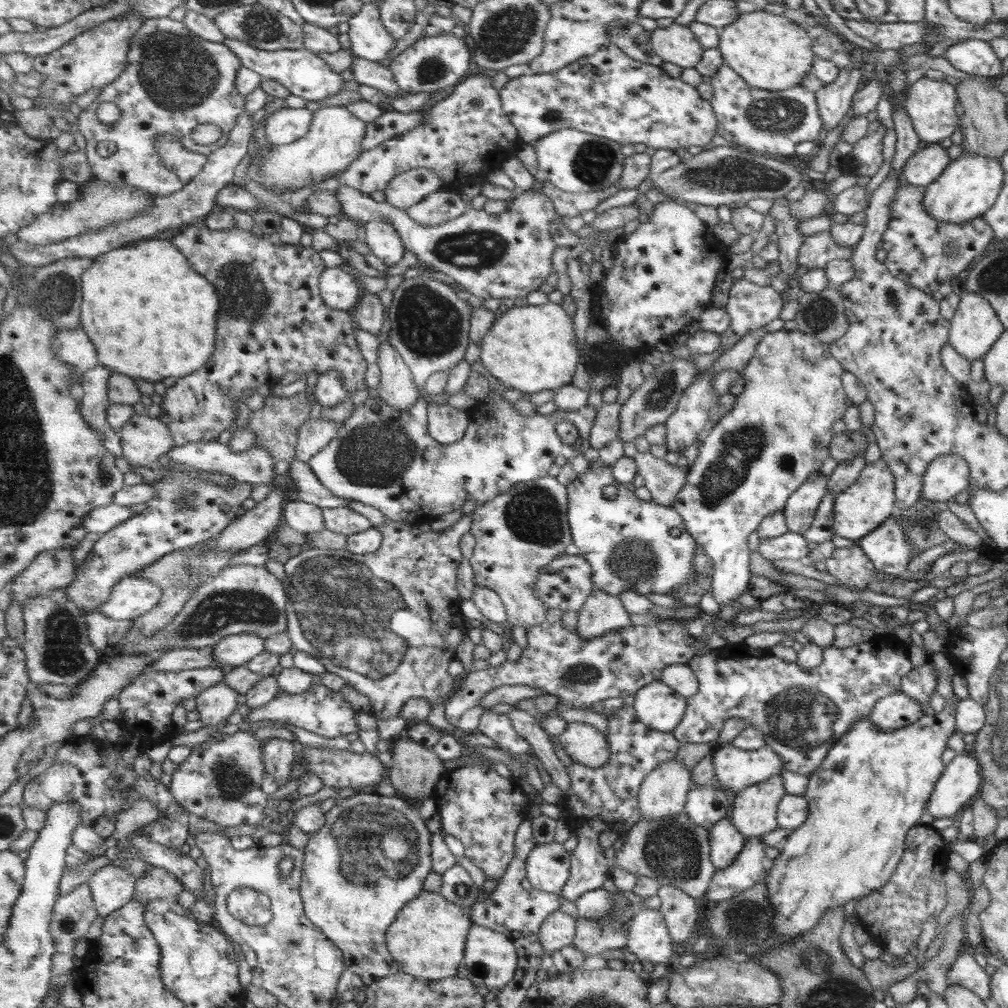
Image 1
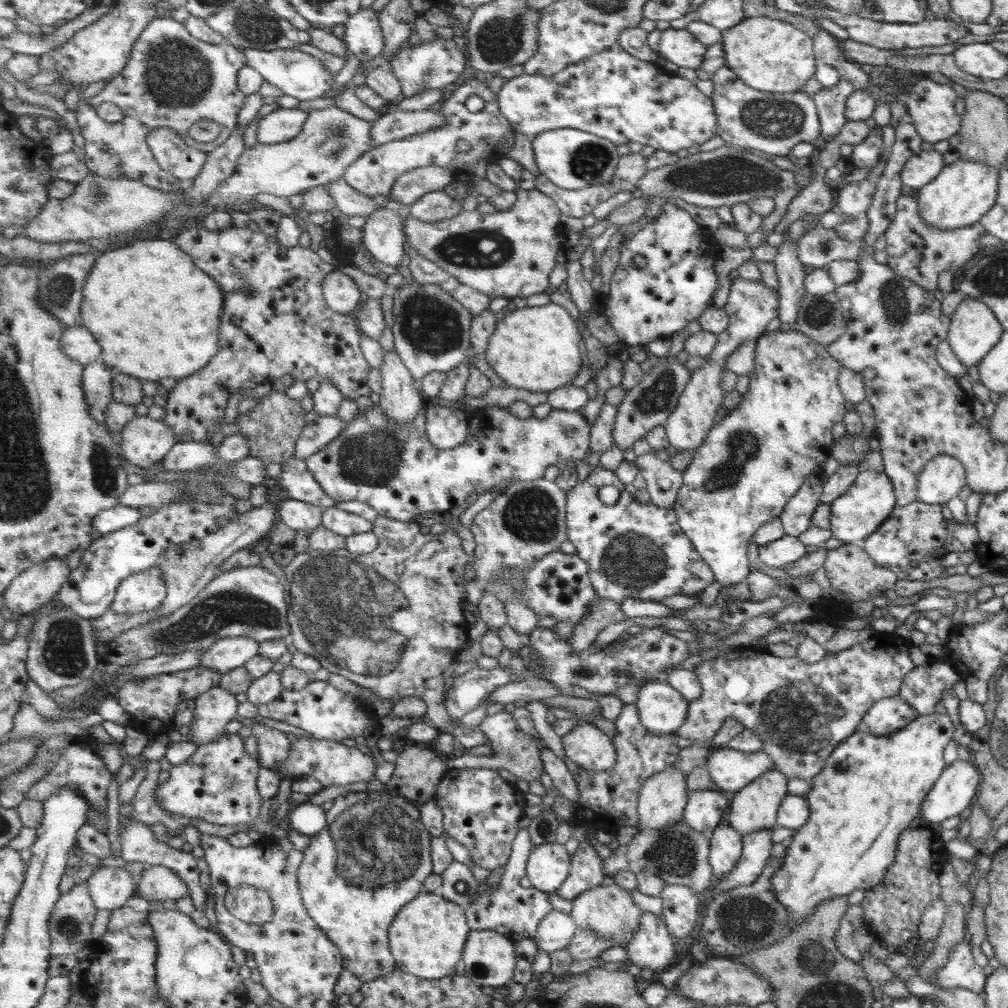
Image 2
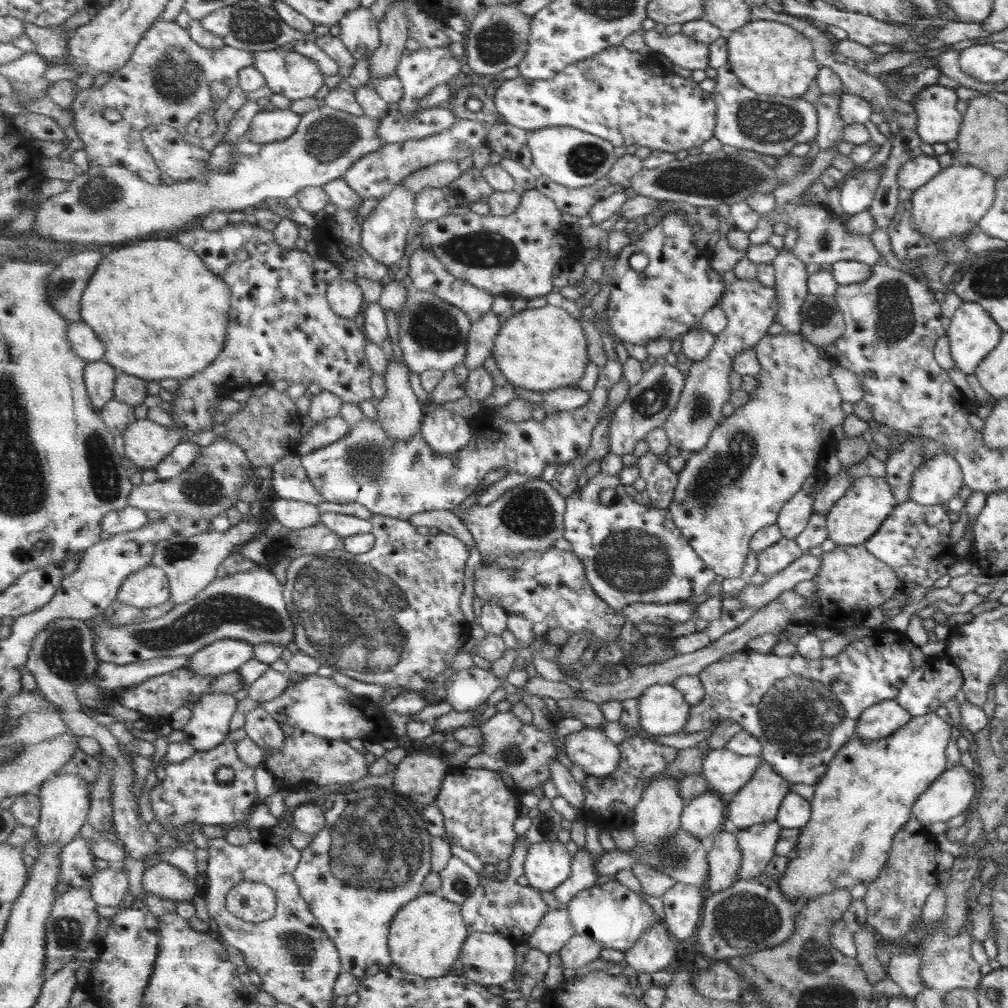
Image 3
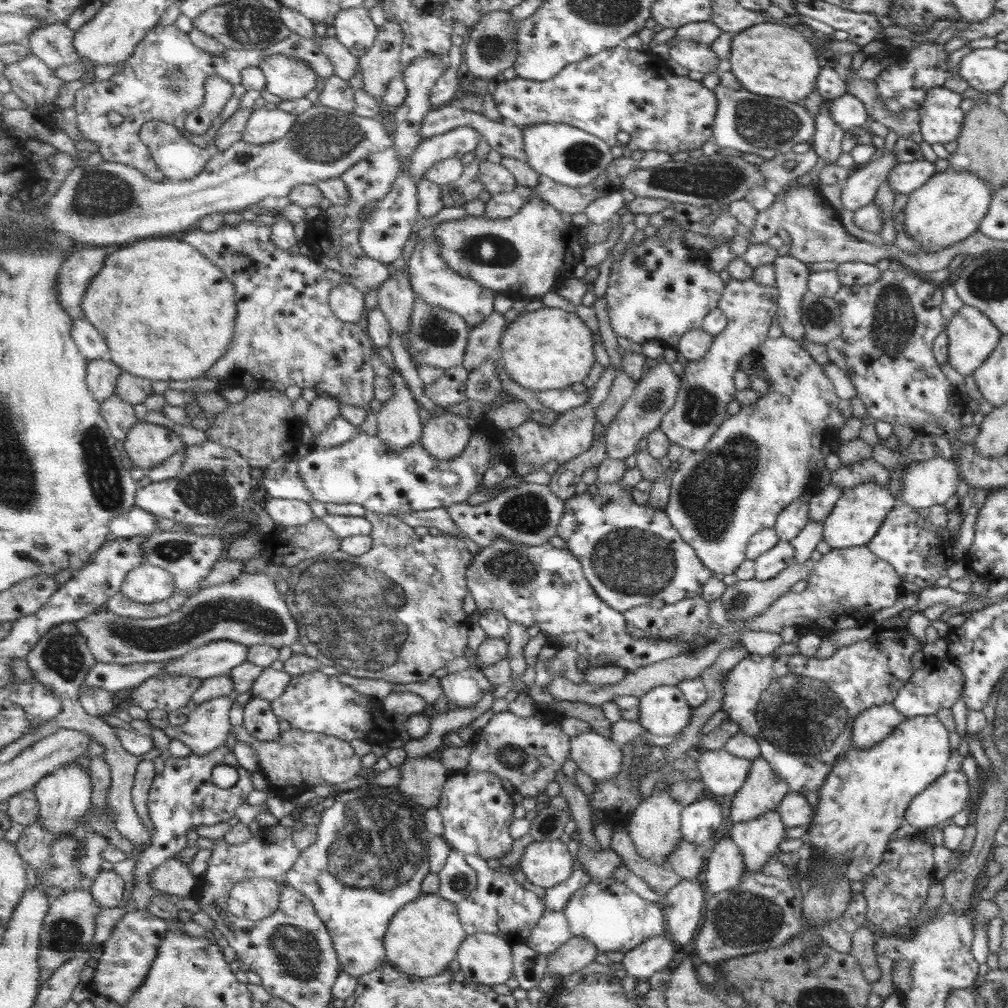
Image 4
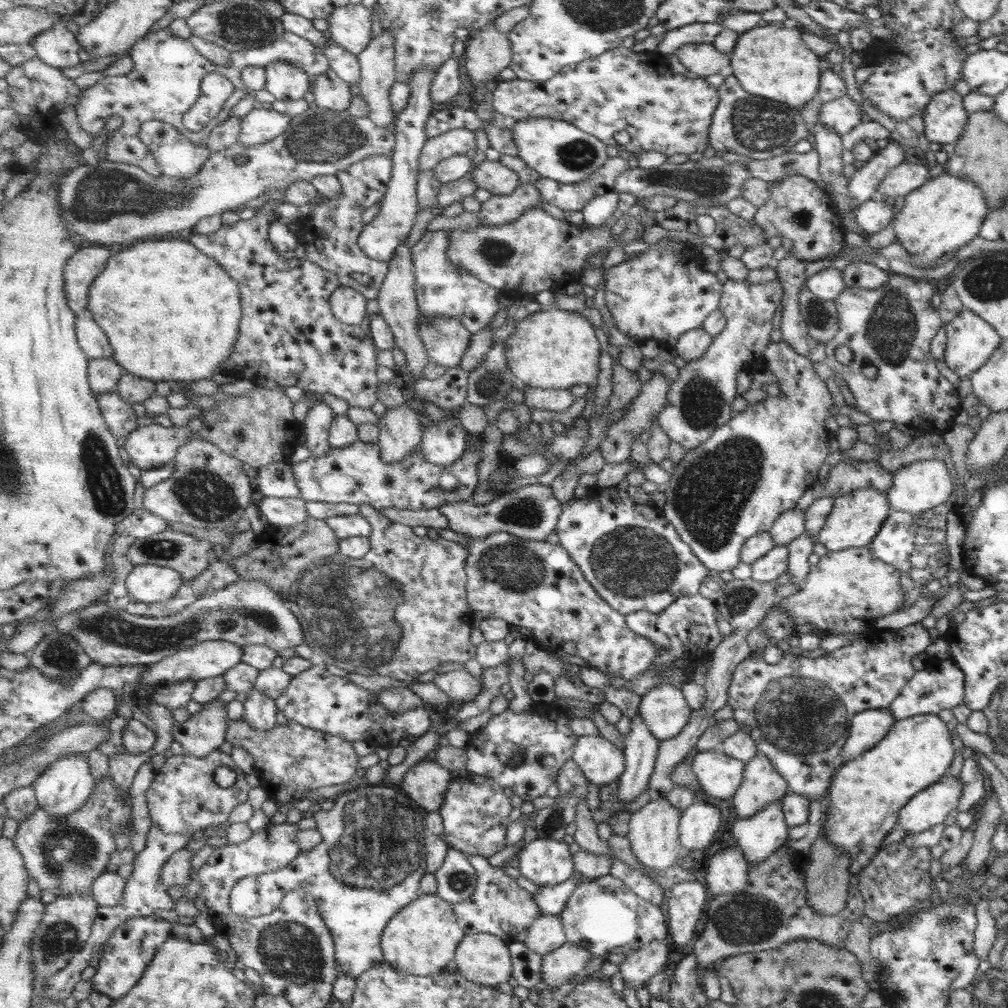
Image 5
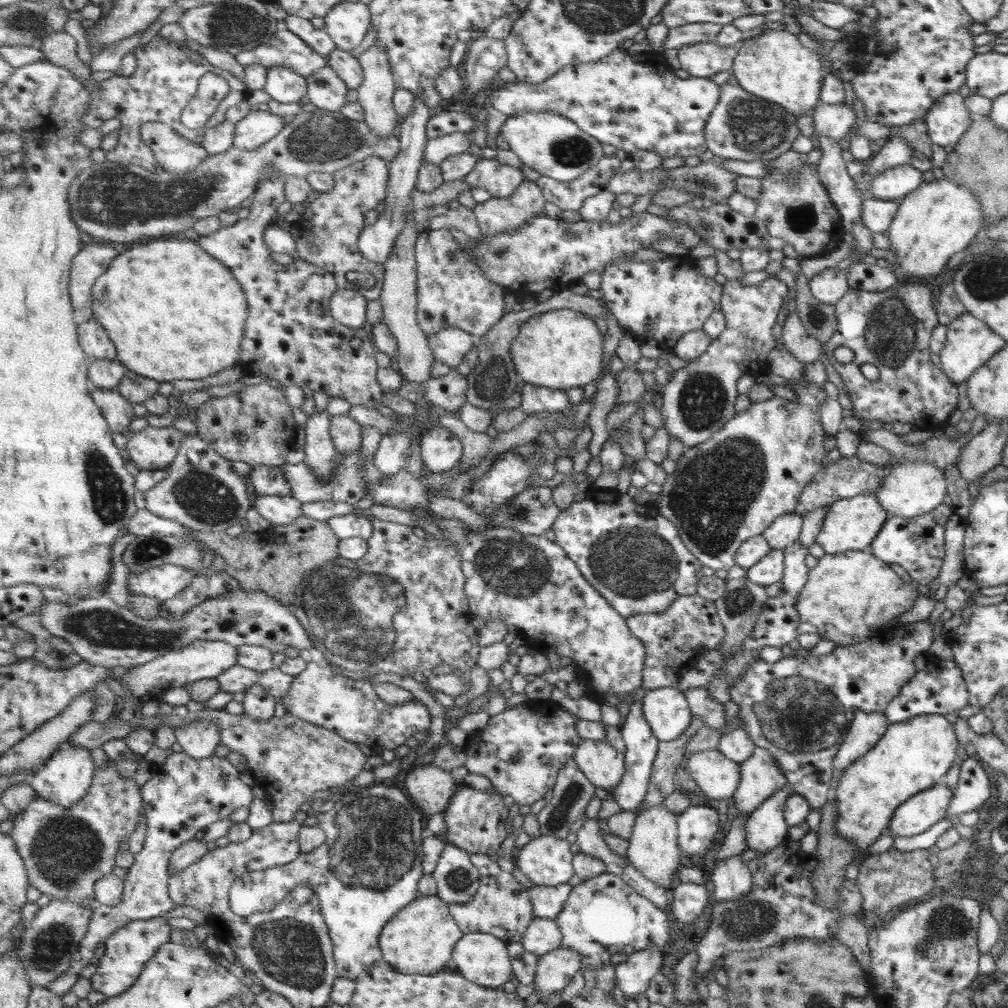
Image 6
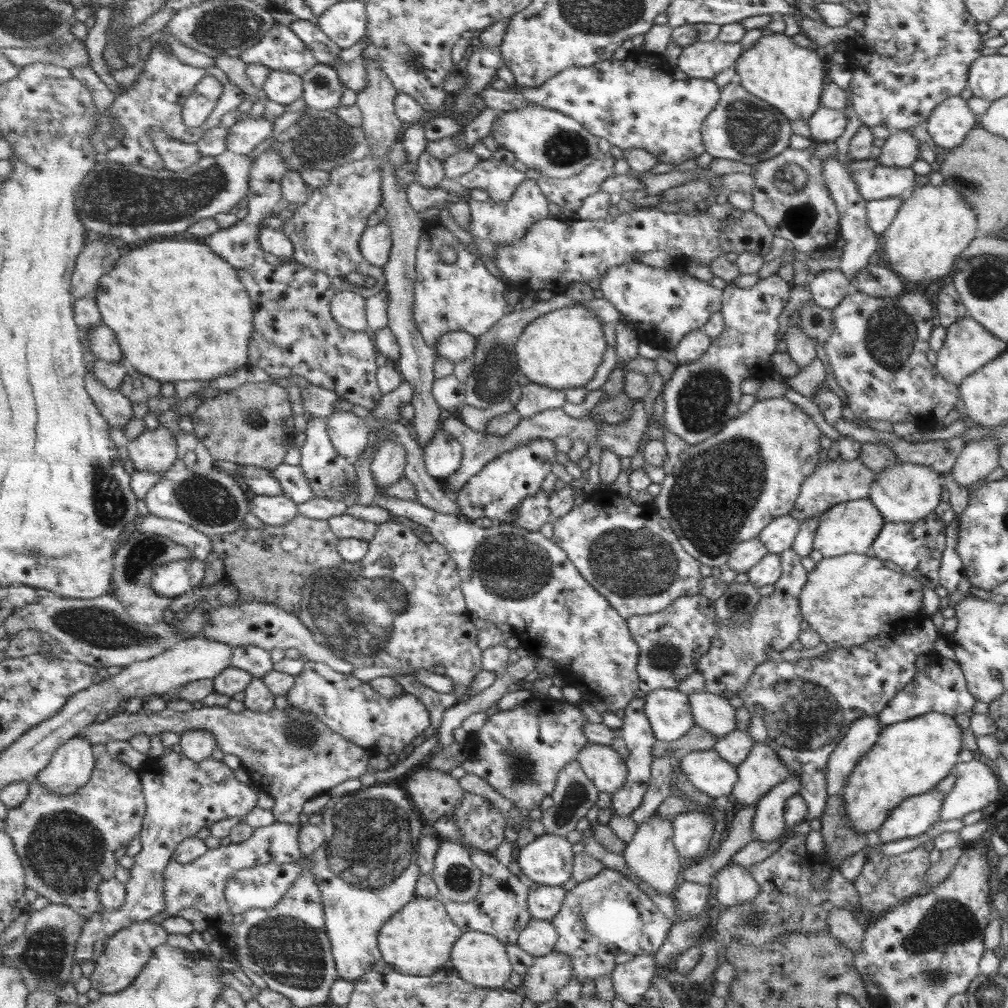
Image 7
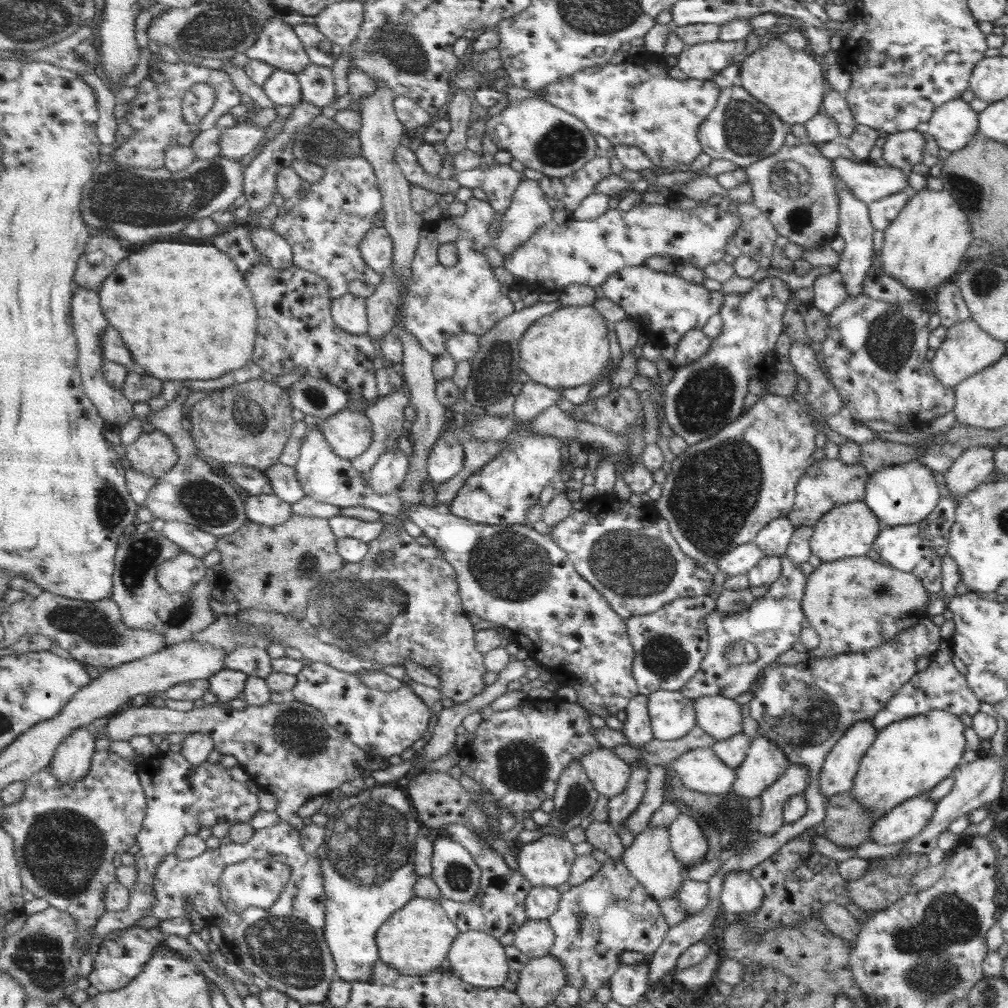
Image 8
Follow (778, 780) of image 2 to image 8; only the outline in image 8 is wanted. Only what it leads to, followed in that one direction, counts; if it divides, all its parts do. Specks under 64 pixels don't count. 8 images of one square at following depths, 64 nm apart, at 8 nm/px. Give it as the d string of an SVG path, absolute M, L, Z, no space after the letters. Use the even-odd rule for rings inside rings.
M756 734L749 742L748 759L734 768L736 780L732 790L745 798L760 796L761 791L773 783L789 765L787 755L762 734Z

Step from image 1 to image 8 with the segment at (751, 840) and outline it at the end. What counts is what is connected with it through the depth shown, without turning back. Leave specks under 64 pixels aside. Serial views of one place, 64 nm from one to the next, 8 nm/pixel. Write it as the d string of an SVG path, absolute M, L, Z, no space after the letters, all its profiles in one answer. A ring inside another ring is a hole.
M793 763L787 765L787 769L761 791L759 796L761 810L752 821L752 827L762 835L769 835L777 831L783 824L782 806L788 797L802 794L807 788L809 771L805 765Z

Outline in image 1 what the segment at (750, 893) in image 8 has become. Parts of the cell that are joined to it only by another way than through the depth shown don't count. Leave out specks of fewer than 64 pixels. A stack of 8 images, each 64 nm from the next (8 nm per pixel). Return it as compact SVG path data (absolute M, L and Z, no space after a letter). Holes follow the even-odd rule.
M727 816L715 822L709 829L709 860L713 868L727 868L739 854L743 843L744 836L737 832Z

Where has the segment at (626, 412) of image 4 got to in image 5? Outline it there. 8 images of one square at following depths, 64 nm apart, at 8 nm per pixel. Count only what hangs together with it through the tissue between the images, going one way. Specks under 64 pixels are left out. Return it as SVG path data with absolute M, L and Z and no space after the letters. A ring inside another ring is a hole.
M655 371L652 373L651 379L643 384L643 392L627 406L627 412L625 412L623 418L610 426L606 437L599 444L600 452L603 454L606 462L621 464L625 460L630 460L631 448L635 437L639 437L640 432L645 429L652 430L655 422L659 420L659 414L661 414L663 407L667 405L671 382L671 380L665 378L660 372Z

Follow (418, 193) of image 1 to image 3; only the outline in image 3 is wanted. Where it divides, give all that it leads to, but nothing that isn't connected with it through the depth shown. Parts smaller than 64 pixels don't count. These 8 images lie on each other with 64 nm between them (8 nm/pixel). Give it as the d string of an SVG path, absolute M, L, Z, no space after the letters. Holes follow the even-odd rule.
M445 161L413 172L409 176L405 176L401 183L407 185L407 187L411 187L415 191L415 194L417 194L429 186L442 189L444 186L461 178L463 173L458 163L455 163L455 161Z

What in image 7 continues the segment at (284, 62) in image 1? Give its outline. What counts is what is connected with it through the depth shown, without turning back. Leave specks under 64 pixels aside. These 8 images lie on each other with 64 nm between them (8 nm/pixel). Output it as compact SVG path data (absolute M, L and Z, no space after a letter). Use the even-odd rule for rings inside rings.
M275 69L263 85L268 98L281 105L289 105L304 97L304 88L302 76Z

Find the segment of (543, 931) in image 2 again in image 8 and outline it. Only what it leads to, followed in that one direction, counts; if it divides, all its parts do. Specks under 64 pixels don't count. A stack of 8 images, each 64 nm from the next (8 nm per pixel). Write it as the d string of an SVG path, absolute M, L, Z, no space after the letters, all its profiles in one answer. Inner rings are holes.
M529 919L514 939L514 946L531 959L550 955L555 944L556 933L548 920Z

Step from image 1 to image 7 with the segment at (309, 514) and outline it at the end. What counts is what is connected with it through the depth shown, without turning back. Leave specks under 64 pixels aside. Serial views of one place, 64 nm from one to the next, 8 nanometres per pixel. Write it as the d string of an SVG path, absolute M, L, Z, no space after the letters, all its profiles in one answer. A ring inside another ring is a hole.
M256 495L250 501L250 512L264 525L286 526L297 516L297 504L284 495Z

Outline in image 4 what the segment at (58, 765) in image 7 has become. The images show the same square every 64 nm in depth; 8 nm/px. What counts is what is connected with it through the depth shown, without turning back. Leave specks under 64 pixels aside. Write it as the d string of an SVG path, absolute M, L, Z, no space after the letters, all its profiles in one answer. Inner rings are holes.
M73 761L65 763L63 768L45 776L37 785L34 791L40 802L40 820L45 829L55 833L73 833L77 827L77 819L81 819L91 807L91 796L93 796L93 782L91 774L81 763Z

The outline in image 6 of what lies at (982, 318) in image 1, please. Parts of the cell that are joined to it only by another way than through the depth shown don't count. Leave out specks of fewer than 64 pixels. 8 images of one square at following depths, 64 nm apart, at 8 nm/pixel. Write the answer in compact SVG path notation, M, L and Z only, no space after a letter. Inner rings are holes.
M965 312L957 318L953 318L949 324L945 325L945 328L946 341L938 354L939 368L956 385L966 381L973 371L985 364L999 348L1003 348L1006 344L1006 341L991 332L981 320L977 320Z

